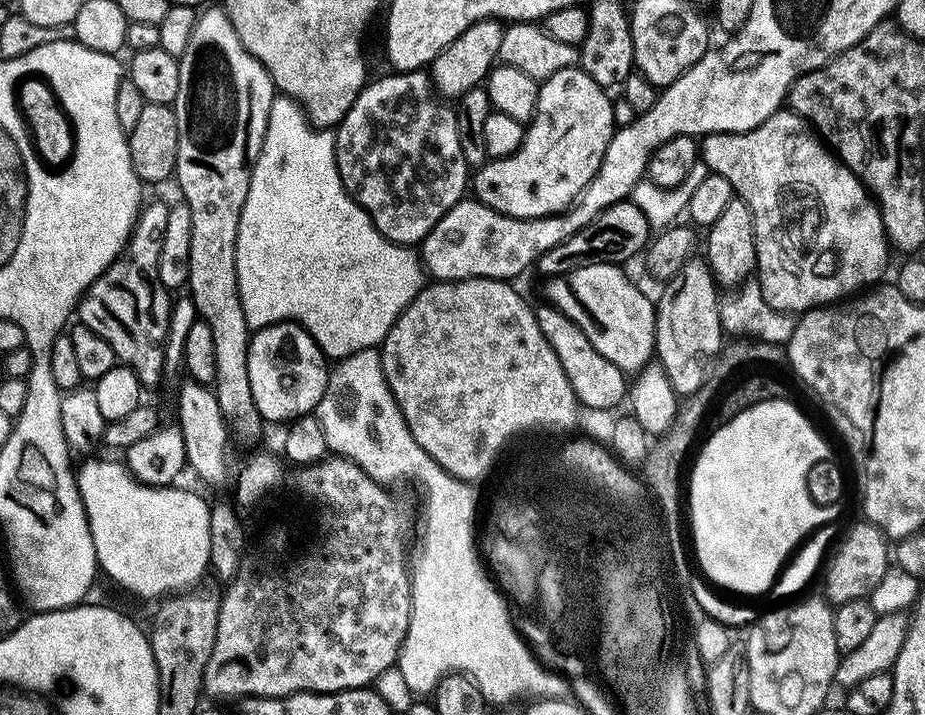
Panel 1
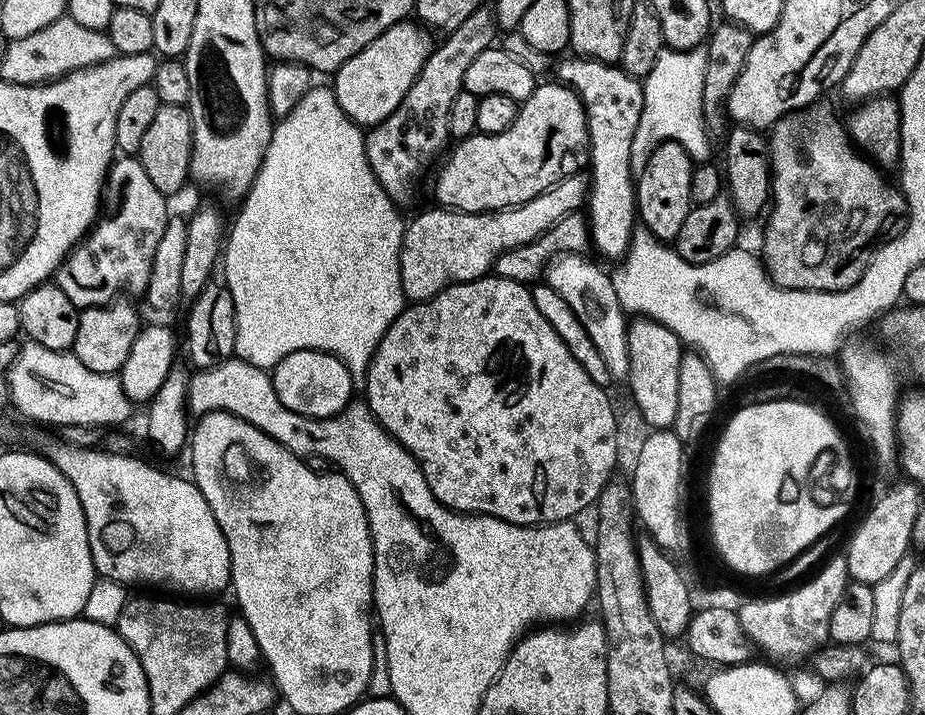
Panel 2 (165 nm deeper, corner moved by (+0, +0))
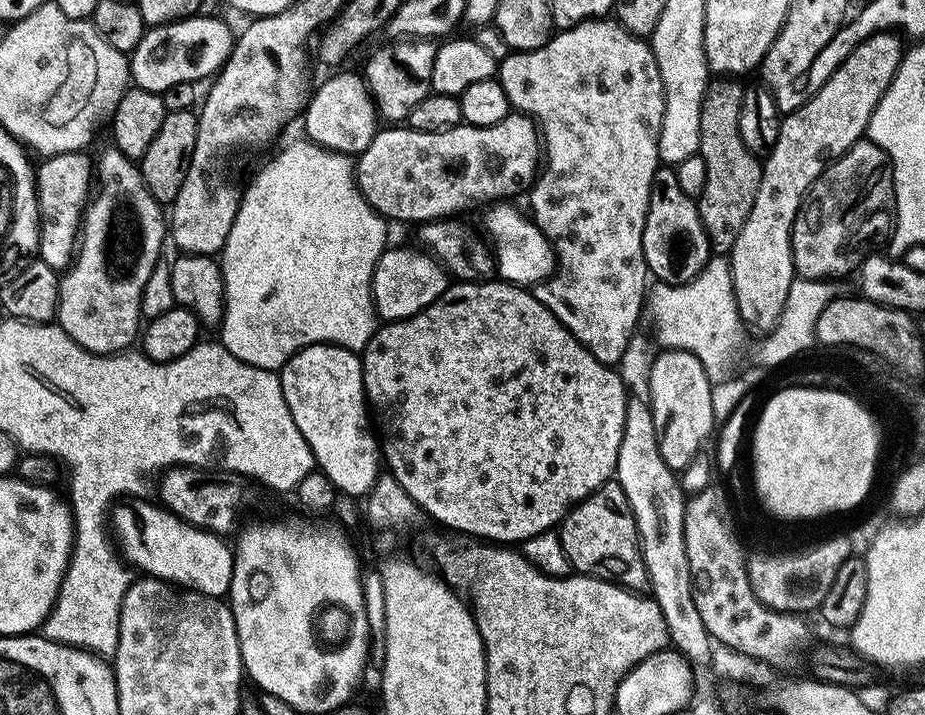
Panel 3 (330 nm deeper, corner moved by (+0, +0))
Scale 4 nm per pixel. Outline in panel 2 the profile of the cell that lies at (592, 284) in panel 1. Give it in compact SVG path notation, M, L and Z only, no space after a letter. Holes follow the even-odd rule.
M636 318L628 326L628 349L630 370L626 384L627 387L632 387L632 396L640 407L641 418L649 424L649 429L671 429L678 414L678 374L682 341L656 320Z

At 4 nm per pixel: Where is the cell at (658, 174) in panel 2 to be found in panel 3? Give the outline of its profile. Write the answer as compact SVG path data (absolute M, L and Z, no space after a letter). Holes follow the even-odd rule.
M661 166L654 174L642 234L642 250L649 273L661 284L691 282L710 259L708 235L702 226L697 201L678 186L675 167Z

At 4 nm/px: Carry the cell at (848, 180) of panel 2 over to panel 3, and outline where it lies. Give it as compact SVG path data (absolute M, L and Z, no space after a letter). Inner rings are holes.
M862 138L854 147L851 148L846 154L842 154L836 160L832 161L827 168L824 169L824 172L820 177L812 183L811 190L808 191L807 196L804 197L804 205L800 208L800 213L796 216L796 221L792 227L792 257L794 258L794 266L796 267L797 277L806 279L806 280L818 280L821 282L827 281L827 276L840 276L843 272L848 272L855 269L857 266L864 263L864 257L869 255L873 251L872 248L880 239L887 237L889 233L893 231L894 220L890 215L889 209L888 212L884 208L880 208L880 200L889 199L890 193L893 191L894 185L891 179L885 178L889 175L890 172L890 161L887 156L884 155L884 151L874 141Z

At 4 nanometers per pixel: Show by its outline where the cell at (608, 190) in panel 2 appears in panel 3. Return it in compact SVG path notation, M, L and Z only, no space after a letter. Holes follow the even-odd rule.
M597 18L594 20L583 20L582 23L574 25L564 31L557 31L551 40L545 42L538 50L530 50L529 52L513 52L507 53L508 57L505 60L501 59L498 64L498 79L502 90L506 90L506 98L509 105L515 111L524 113L525 116L531 116L536 121L540 135L542 137L542 152L546 157L546 163L543 165L542 171L537 175L531 189L532 195L532 212L530 211L531 219L536 223L540 229L544 231L544 236L552 241L552 251L556 254L556 271L546 280L541 280L539 284L535 285L534 294L538 298L538 302L542 302L542 306L546 306L546 310L550 310L558 317L566 326L566 330L570 330L570 334L576 341L582 345L586 350L590 350L590 354L594 354L594 358L598 358L598 362L609 366L619 365L619 360L623 358L628 352L628 343L632 340L632 335L636 332L636 323L640 320L640 311L643 313L646 308L646 289L650 284L650 273L646 262L644 261L644 251L642 250L642 234L644 233L644 223L646 222L646 214L648 213L648 199L650 198L650 190L654 182L654 174L656 169L661 167L662 161L660 158L660 127L664 121L664 83L662 82L662 74L658 70L658 62L655 61L655 56L652 53L652 46L647 39L635 36L628 33L626 29L620 24L620 21L615 18Z

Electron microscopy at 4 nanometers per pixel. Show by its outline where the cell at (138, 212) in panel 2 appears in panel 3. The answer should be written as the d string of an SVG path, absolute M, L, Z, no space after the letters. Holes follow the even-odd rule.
M87 151L58 153L41 159L35 169L36 197L40 200L38 259L57 270L67 269L73 263L78 247L78 229L90 199L88 183L91 185L94 180L94 160L88 155Z

